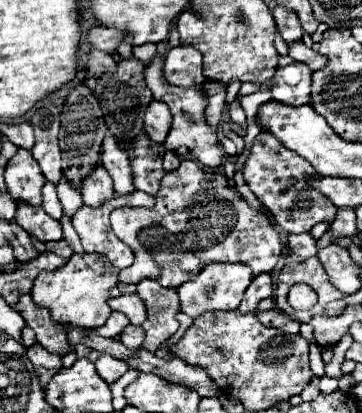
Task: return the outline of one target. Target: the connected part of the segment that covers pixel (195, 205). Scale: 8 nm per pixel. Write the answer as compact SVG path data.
M181 161L179 169L167 173L161 181L161 189L157 193L157 205L153 209L145 207L121 207L111 213L111 227L115 235L127 243L135 253L135 263L123 271L119 271L119 281L123 283L139 283L143 279L153 279L163 287L177 289L185 281L193 279L205 265L221 261L221 263L245 263L251 267L253 277L261 273L271 273L277 267L281 255L279 235L269 219L269 215L259 213L247 205L247 201L239 195L237 189L223 187L217 189L217 183L211 183L211 191L195 193L195 161Z

